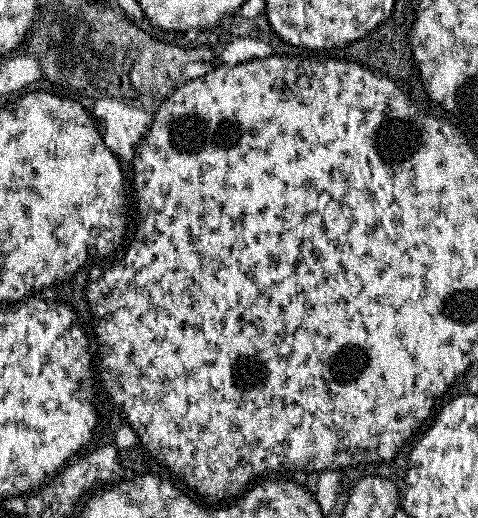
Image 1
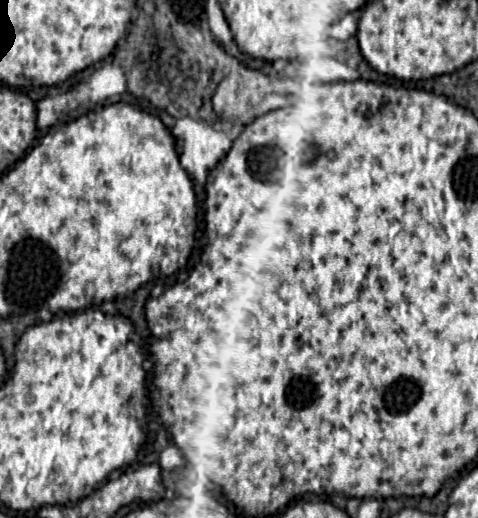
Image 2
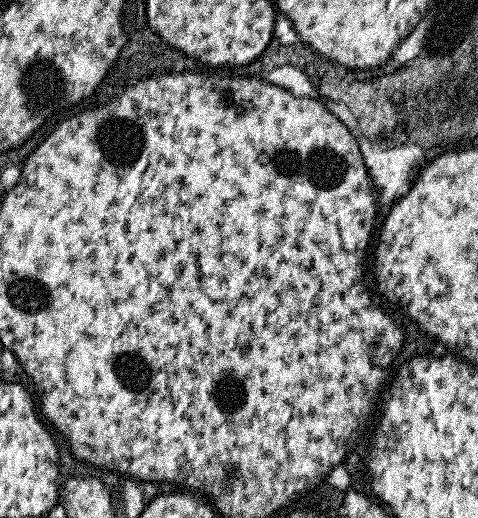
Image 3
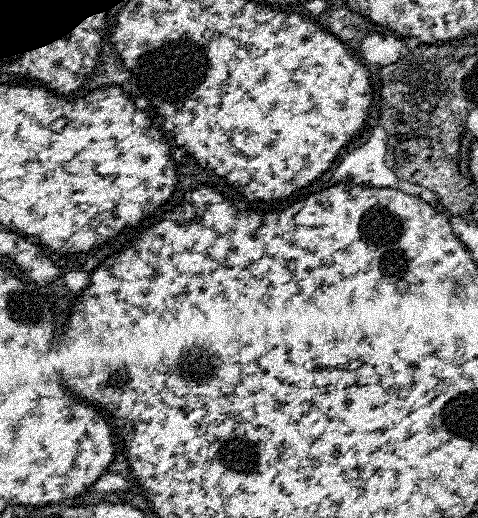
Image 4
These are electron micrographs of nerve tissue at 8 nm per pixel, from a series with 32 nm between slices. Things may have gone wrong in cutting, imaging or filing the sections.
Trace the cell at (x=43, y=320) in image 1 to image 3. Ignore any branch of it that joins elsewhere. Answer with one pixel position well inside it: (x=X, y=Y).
(x=426, y=461)

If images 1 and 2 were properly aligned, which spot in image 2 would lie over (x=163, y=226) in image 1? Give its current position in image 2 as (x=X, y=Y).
(x=230, y=253)

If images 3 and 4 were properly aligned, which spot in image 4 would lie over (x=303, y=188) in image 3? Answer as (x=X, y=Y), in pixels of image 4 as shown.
(x=364, y=251)

